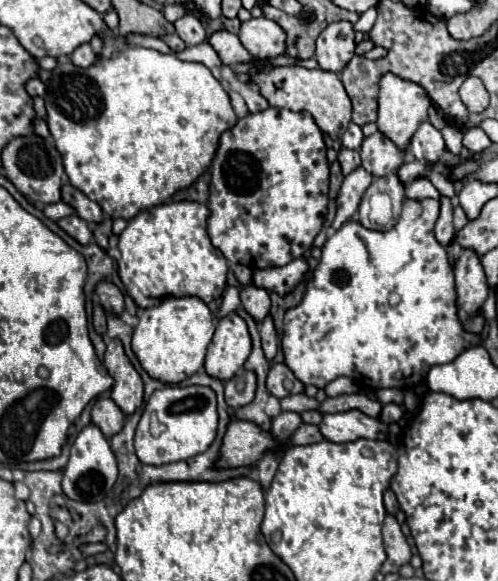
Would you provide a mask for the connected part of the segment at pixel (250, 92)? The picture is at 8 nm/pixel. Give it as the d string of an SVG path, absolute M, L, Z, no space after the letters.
M222 67L222 79L224 81L228 81L228 85L230 85L230 89L232 91L236 91L236 93L240 93L242 97L244 97L244 101L246 101L246 105L248 105L248 109L252 111L252 113L258 113L258 111L262 111L262 109L268 109L270 105L268 105L268 101L252 87L252 85L248 85L248 83L244 83L244 81L240 81L236 75L234 75L234 71L232 71L232 67Z

